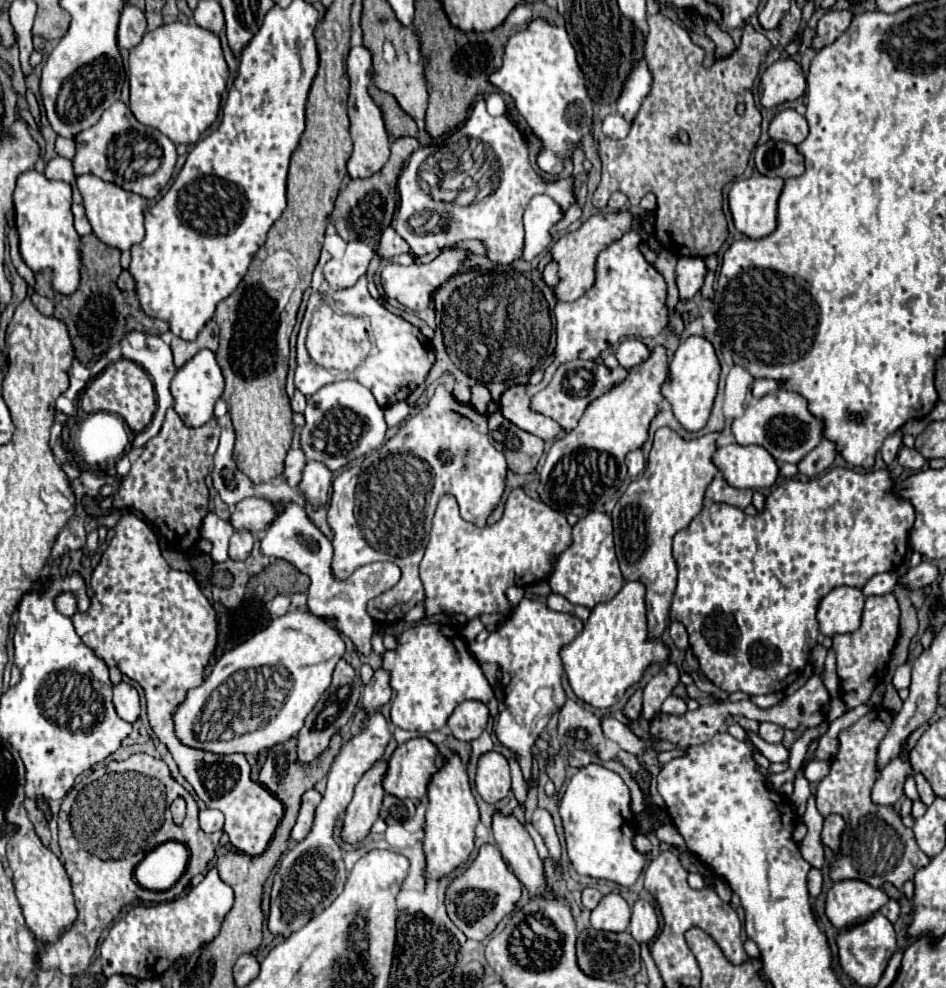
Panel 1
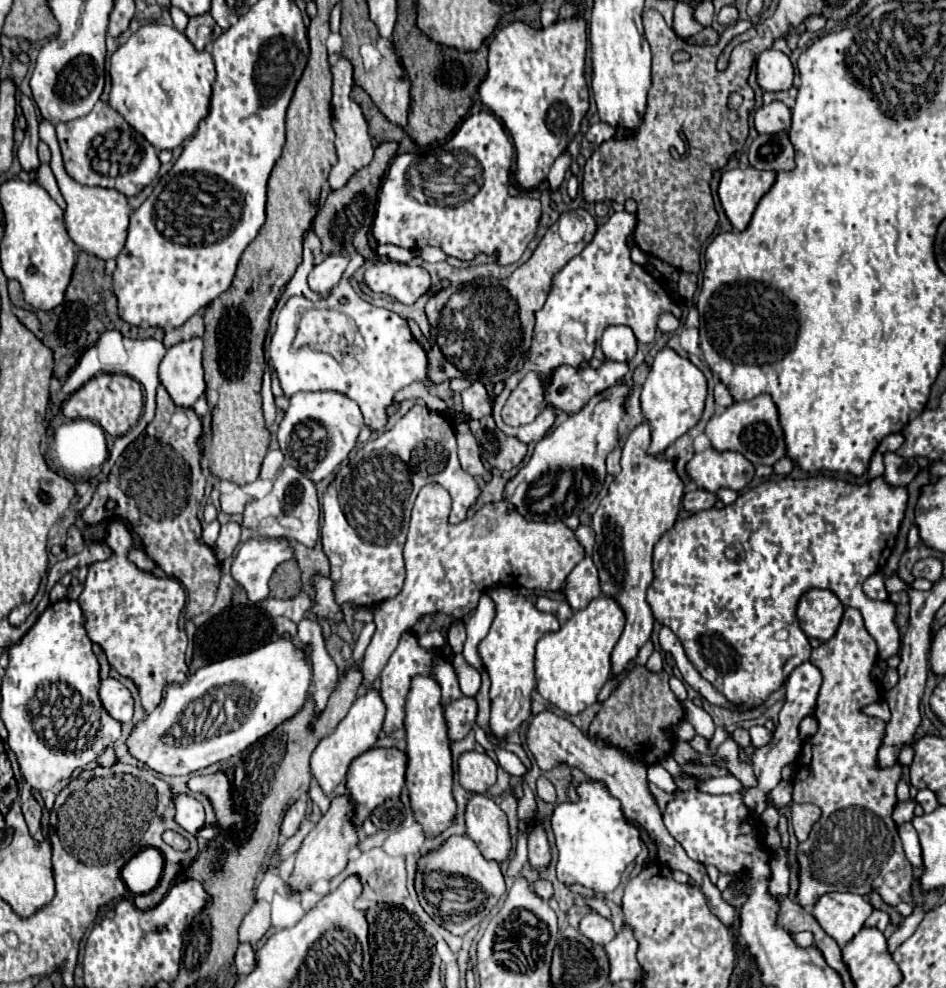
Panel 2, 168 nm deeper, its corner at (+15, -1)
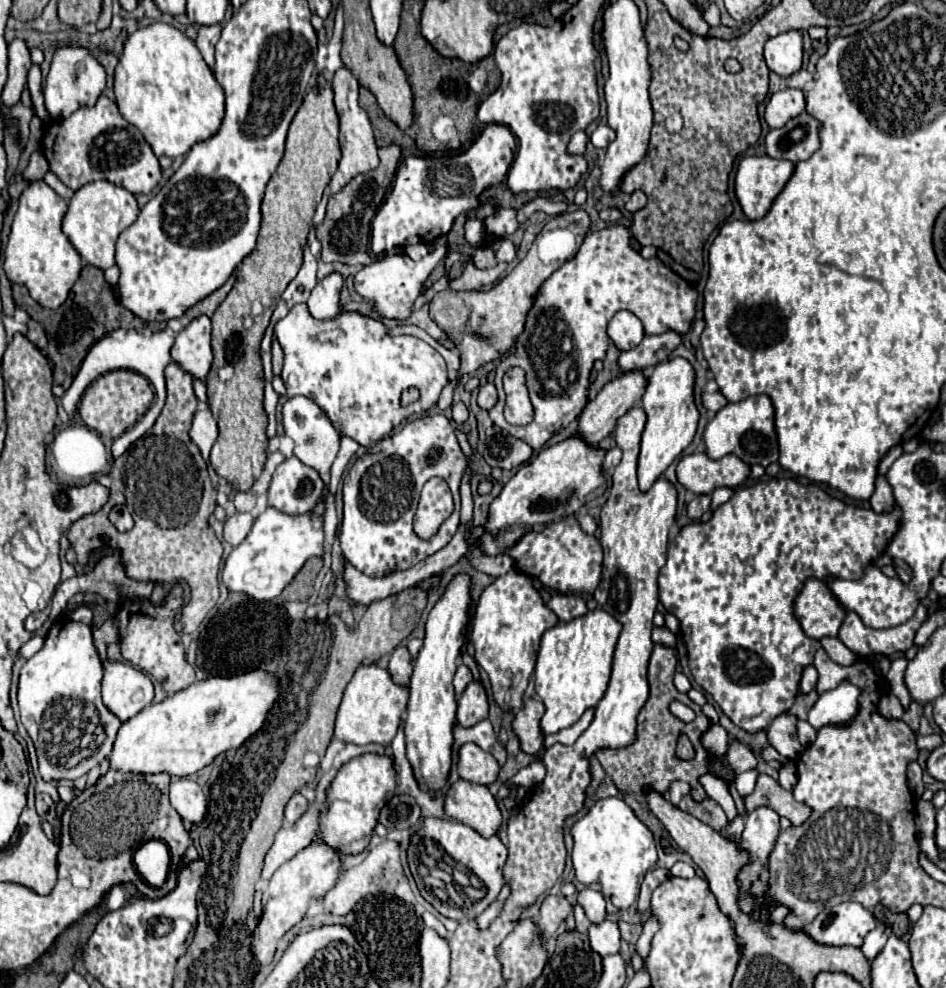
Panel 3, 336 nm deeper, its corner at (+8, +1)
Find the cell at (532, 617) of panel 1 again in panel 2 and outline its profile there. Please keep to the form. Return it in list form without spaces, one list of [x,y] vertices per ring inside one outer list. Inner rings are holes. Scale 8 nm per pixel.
[[[496,585],[486,593],[496,605],[496,615],[490,633],[478,643],[478,655],[490,677],[490,729],[496,737],[508,737],[530,717],[530,689],[536,687],[534,645],[544,633],[558,631],[560,623],[554,615],[538,611],[528,599],[514,595],[510,587]]]

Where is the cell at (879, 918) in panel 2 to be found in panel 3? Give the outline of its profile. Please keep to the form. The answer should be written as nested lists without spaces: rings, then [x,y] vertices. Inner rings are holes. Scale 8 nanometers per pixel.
[[[879,923],[863,941],[863,955],[871,961],[871,957],[875,957],[875,953],[879,953],[879,949],[883,949],[883,941],[887,941],[887,937],[891,935],[891,925],[889,923]]]

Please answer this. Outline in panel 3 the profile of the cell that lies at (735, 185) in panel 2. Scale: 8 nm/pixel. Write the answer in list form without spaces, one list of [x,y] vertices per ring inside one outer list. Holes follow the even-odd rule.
[[[743,157],[735,175],[735,195],[747,219],[761,219],[793,173],[791,161]]]

